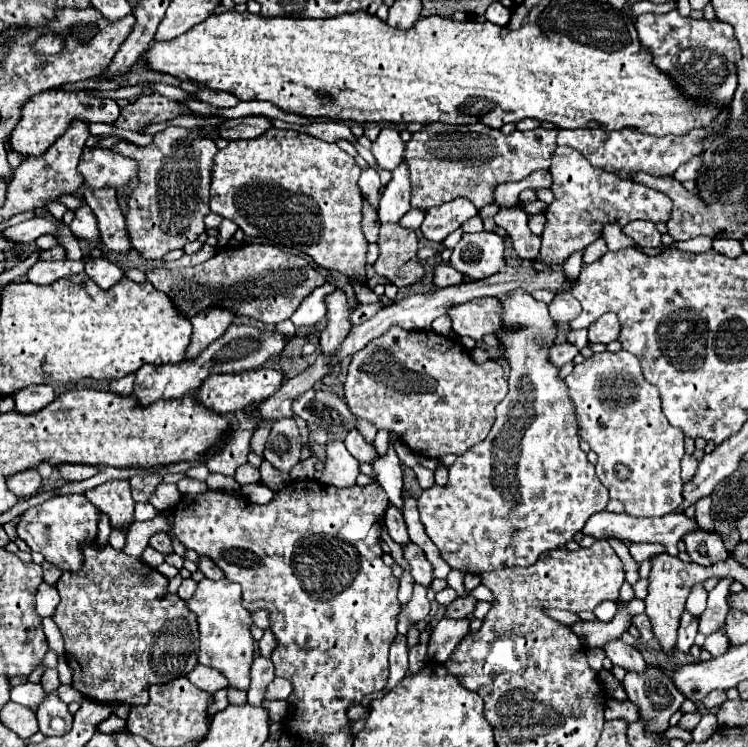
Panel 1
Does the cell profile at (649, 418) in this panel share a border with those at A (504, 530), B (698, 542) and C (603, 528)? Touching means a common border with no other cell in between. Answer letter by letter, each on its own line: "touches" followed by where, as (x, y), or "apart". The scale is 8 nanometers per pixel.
A: touches (573, 409)
B: apart
C: touches (649, 517)

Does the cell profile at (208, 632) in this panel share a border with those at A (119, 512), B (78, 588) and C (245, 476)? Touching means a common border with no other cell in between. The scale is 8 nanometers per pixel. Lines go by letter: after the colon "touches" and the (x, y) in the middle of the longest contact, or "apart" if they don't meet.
A: apart
B: touches (197, 627)
C: apart

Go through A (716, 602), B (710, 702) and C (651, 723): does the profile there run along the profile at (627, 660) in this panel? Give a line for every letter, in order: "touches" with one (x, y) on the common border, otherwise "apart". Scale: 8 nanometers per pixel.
A: apart
B: apart
C: touches (639, 672)

